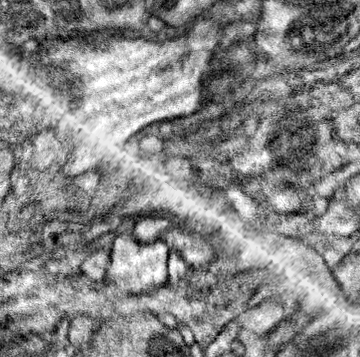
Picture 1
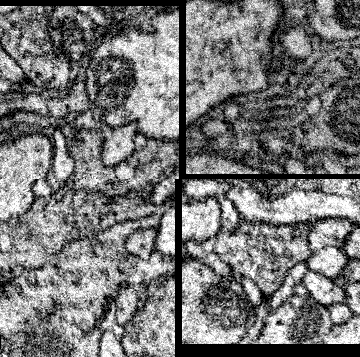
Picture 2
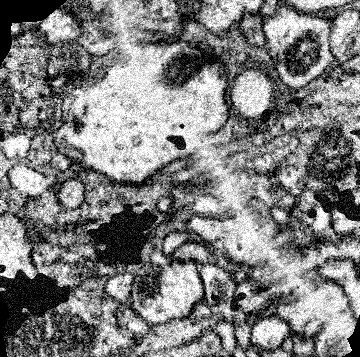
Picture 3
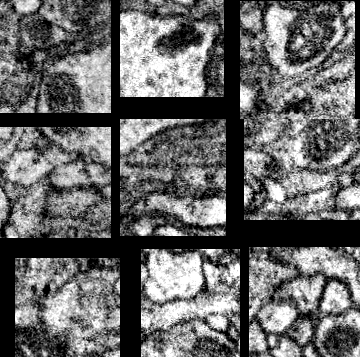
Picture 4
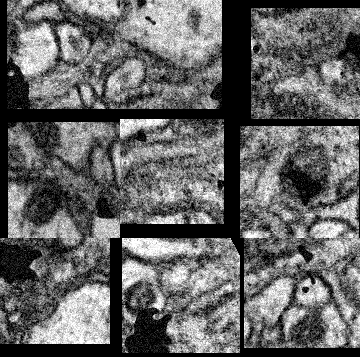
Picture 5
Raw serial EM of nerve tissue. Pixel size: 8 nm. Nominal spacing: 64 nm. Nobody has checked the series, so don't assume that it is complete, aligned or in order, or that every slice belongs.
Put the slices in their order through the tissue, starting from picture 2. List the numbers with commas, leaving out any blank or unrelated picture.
2, 1, 4, 3, 5

